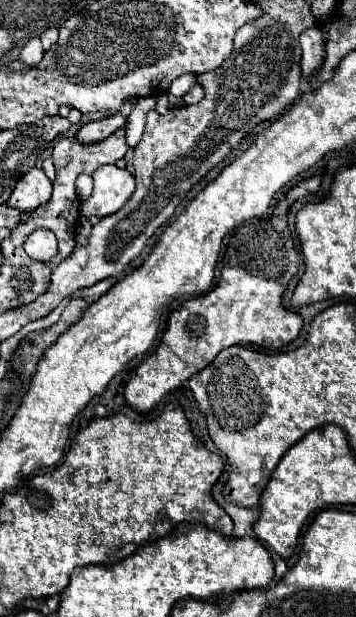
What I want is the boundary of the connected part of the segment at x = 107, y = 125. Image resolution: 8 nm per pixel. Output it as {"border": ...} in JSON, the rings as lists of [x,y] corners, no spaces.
{"border":[[[118,112],[118,114],[114,114],[114,116],[108,116],[108,118],[102,118],[102,120],[92,120],[92,122],[84,124],[84,126],[78,130],[76,138],[78,138],[80,142],[84,142],[84,144],[100,142],[100,140],[108,138],[110,134],[114,134],[114,132],[116,132],[120,126],[124,126],[124,124],[126,124],[126,118]]]}

